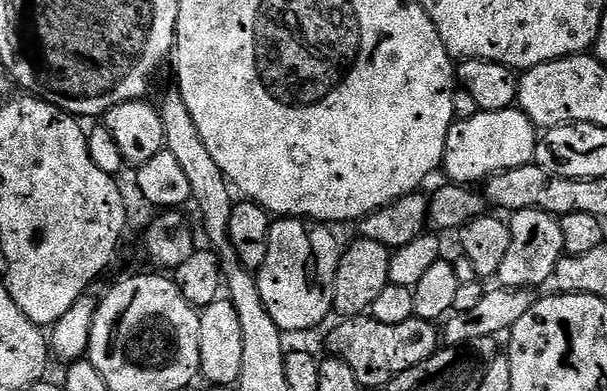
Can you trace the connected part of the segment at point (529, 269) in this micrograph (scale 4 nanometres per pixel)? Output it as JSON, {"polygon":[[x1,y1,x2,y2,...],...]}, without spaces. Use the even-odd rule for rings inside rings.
{"polygon":[[527,208,511,213,508,229,510,244,506,249,506,258,502,258,499,287,536,290,539,284,549,283,560,257,565,255,559,219,537,208]]}

